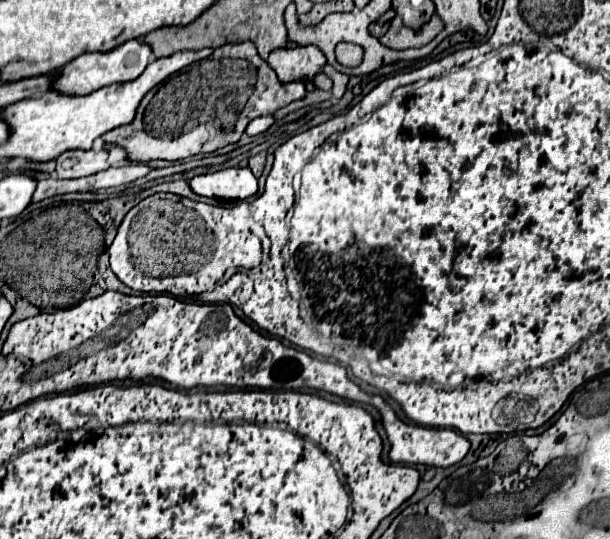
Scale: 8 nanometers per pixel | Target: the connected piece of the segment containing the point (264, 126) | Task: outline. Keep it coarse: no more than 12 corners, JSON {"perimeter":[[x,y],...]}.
{"perimeter":[[260,116],[248,124],[250,136],[266,132],[272,124],[272,116]]}

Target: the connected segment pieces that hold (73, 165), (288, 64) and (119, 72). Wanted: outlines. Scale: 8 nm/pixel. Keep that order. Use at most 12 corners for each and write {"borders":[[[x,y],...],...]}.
{"borders":[[[70,150],[56,158],[58,178],[110,168],[106,150]],[[316,46],[270,52],[282,82],[312,80],[326,56]],[[132,38],[108,54],[82,54],[60,70],[54,90],[90,94],[130,82],[150,64]]]}

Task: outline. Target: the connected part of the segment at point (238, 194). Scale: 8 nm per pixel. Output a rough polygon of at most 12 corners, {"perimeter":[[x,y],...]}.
{"perimeter":[[250,168],[198,174],[190,186],[200,196],[244,200],[258,190]]}

